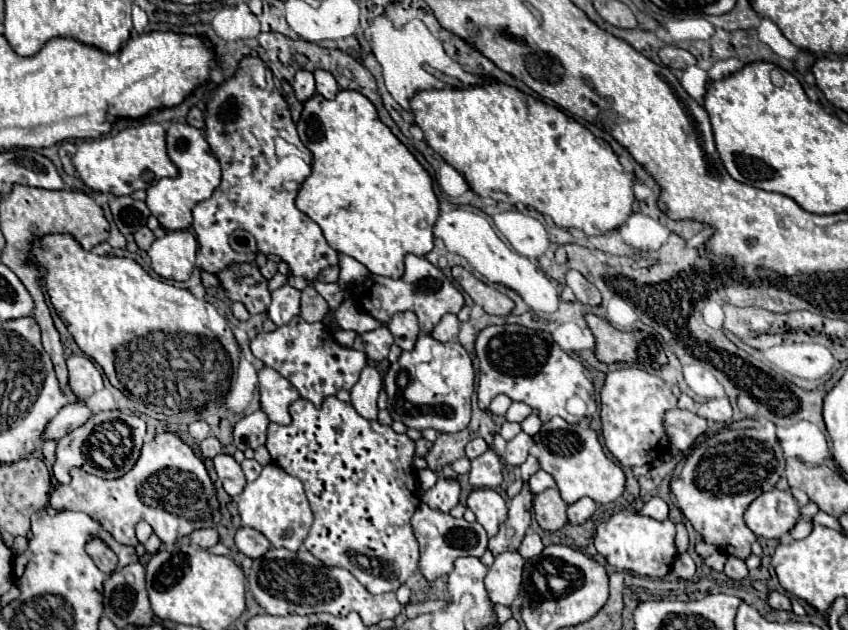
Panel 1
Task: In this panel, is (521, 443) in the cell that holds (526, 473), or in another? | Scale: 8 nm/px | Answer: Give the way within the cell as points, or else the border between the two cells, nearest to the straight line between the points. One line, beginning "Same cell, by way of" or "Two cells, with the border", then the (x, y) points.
Two cells, with the border (517, 470), (519, 466), (522, 465), (524, 461), (526, 461), (528, 455), (532, 452)

